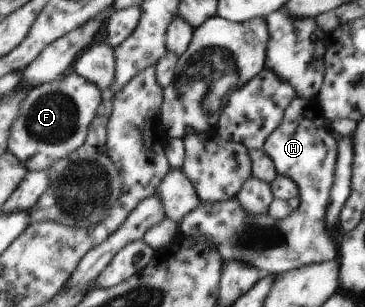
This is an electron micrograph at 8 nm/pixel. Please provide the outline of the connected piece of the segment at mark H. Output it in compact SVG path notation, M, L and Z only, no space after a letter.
M299 95L290 102L285 111L281 124L267 137L263 150L272 158L273 164L280 173L295 177L300 182L300 203L284 219L274 219L271 215L248 215L239 204L237 198L216 202L212 205L201 203L196 209L187 213L179 222L178 230L180 237L207 237L221 254L222 259L237 259L246 265L257 267L264 275L278 275L300 266L335 260L337 258L337 244L335 239L328 233L326 227L326 215L330 201L330 190L334 183L336 162L338 159L338 141L329 132L332 131L331 122L328 121L320 100L317 96L303 98Z

